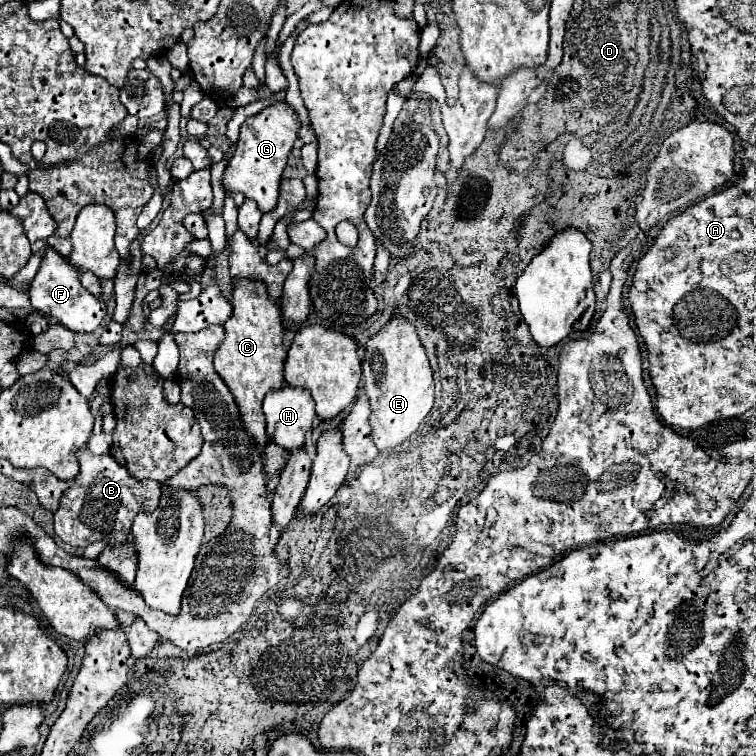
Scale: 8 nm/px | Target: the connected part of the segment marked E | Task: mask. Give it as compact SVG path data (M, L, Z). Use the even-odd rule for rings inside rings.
M391 319L371 337L363 359L363 387L371 403L371 435L379 451L389 451L407 441L433 407L433 375L425 349L407 319Z

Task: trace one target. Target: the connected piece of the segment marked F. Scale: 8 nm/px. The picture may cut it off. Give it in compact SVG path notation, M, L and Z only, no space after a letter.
M35 241L31 245L33 251L41 251L45 249L45 257L41 263L39 273L35 275L35 279L29 285L29 299L33 309L55 317L55 321L59 321L61 325L65 325L67 329L75 331L75 333L91 333L95 331L105 313L107 307L103 301L99 301L97 297L93 297L79 281L79 275L73 271L73 267L69 267L69 263L65 261L65 257L61 257L57 251L53 251L53 247L49 247L45 241Z

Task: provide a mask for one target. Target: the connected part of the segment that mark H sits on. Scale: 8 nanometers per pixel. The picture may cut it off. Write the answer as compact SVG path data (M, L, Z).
M285 385L265 397L263 413L271 441L291 453L305 445L305 435L313 429L315 403L309 391Z

